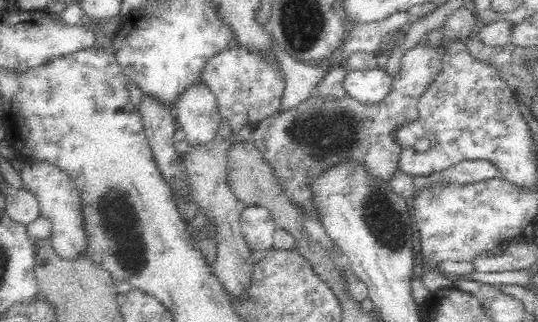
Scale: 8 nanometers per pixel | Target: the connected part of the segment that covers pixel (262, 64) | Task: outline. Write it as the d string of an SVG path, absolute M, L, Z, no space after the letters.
M234 42L226 49L208 58L200 80L207 81L214 92L221 115L230 124L232 131L238 132L244 125L252 127L261 119L282 109L286 92L286 74L276 54L268 48L248 48Z

